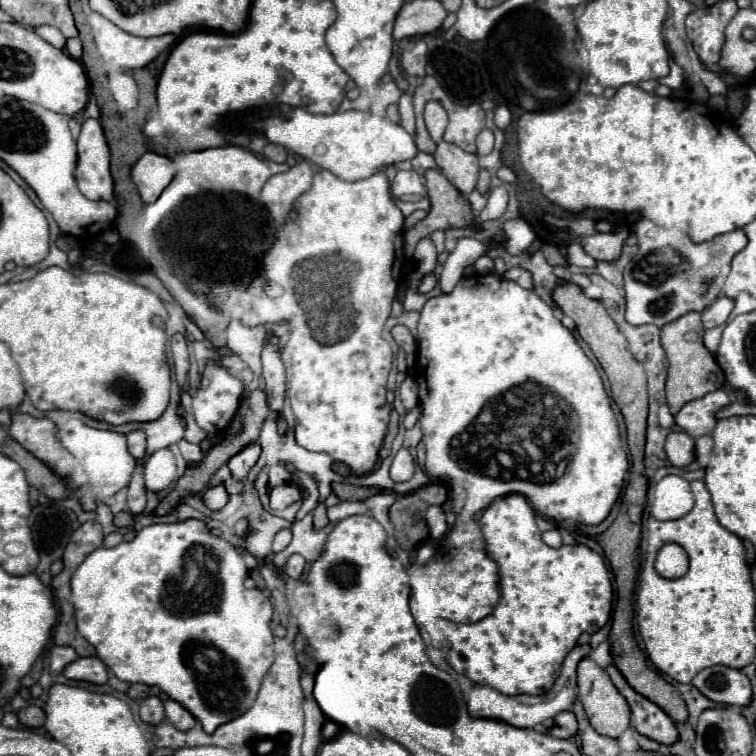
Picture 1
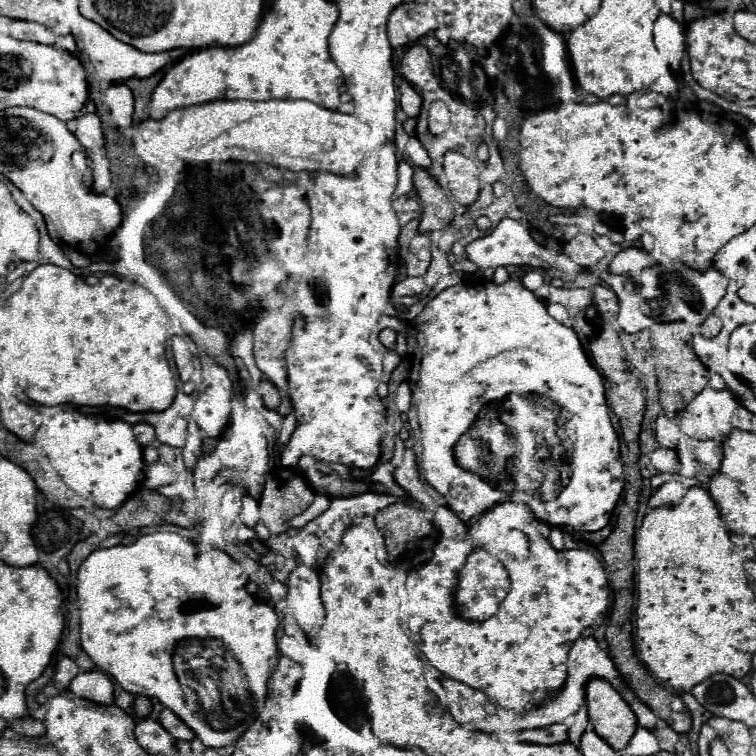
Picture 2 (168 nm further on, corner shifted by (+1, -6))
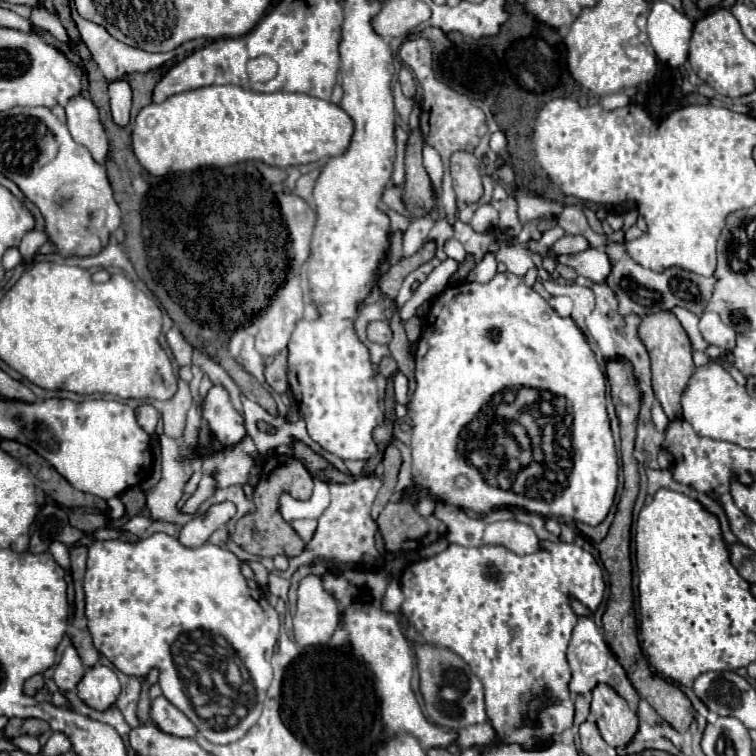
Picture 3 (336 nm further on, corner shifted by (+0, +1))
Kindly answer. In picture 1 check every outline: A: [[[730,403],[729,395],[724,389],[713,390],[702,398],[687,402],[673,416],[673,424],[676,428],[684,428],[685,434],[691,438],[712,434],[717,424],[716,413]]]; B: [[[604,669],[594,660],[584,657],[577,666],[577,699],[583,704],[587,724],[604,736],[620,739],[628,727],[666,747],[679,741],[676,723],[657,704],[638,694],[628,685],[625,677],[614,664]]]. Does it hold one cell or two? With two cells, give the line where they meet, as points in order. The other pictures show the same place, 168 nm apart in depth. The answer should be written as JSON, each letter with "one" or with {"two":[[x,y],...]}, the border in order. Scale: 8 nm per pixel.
{"A":"one","B":{"two":[[606,669],[608,677],[629,706],[630,723],[632,725]]}}

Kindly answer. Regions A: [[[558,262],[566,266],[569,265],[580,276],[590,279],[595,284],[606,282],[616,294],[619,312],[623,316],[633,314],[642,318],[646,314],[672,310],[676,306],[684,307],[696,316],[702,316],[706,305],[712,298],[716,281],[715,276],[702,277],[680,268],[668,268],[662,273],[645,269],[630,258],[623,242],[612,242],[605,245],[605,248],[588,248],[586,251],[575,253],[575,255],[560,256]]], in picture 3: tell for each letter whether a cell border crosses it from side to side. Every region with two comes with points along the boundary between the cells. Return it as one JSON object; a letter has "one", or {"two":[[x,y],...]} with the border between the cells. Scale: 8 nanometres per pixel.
{"A":{"two":[[605,248],[604,252],[612,266],[605,281]]}}

